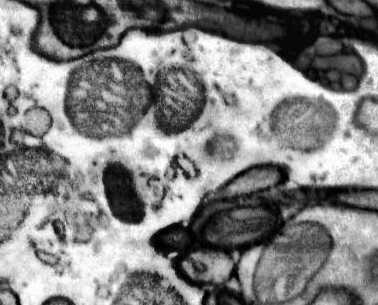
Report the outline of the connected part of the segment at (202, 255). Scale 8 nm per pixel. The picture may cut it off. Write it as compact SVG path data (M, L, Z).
M195 249L179 261L179 269L189 281L199 285L223 285L235 273L235 263L223 249Z

